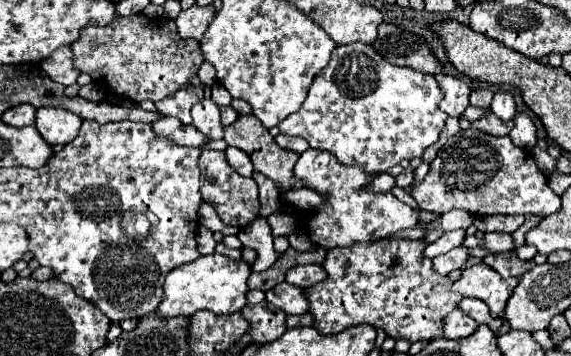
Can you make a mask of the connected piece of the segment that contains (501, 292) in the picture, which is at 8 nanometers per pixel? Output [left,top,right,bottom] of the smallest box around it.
[453,263,519,317]

